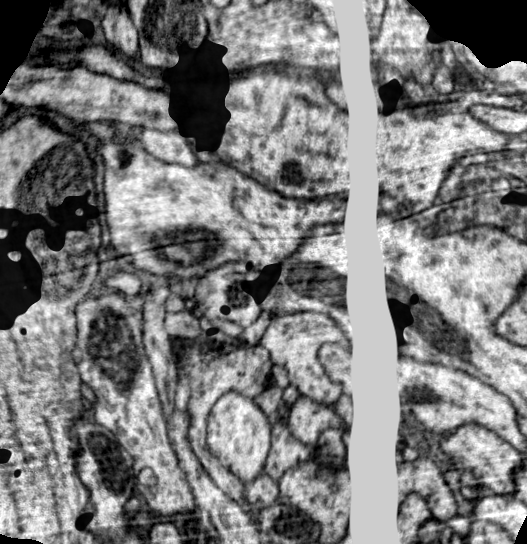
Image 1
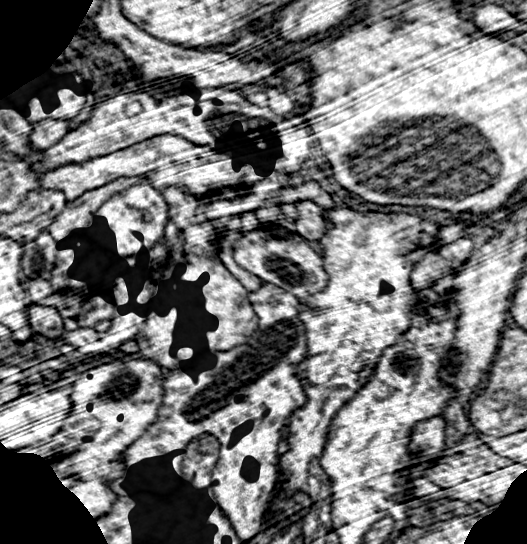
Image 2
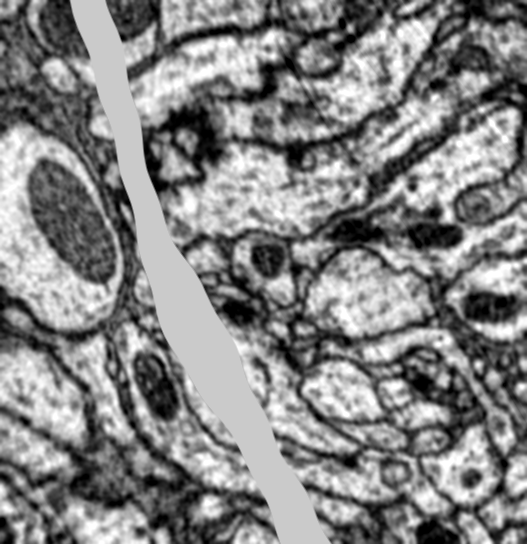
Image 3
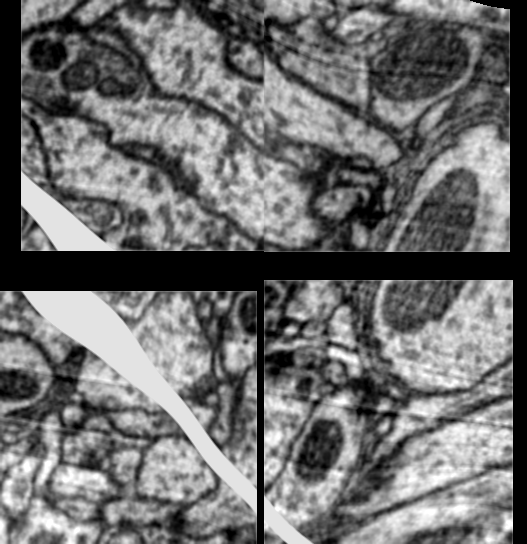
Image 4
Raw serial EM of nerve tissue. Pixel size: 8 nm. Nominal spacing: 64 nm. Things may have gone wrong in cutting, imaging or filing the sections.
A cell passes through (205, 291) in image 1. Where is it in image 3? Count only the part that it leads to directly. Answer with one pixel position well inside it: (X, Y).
(262, 269)

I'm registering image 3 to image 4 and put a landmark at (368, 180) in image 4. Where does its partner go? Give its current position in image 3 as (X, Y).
(160, 141)

